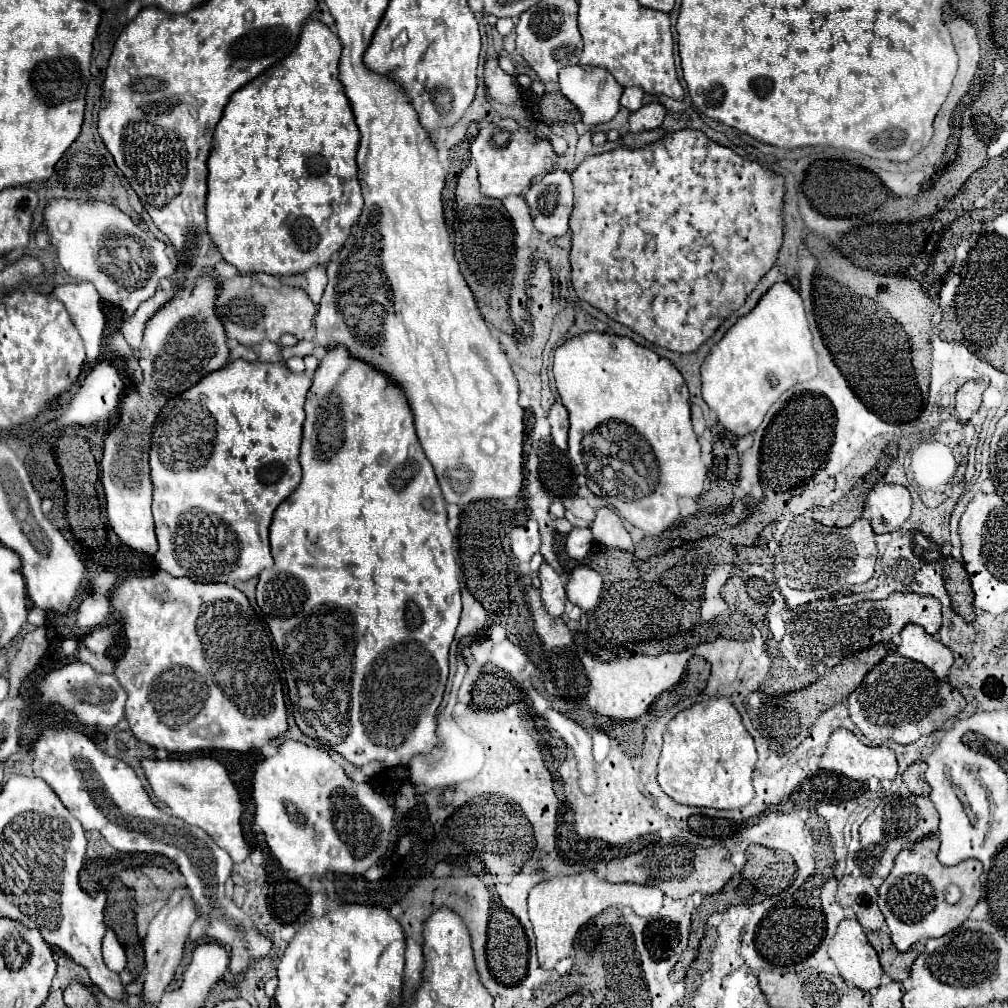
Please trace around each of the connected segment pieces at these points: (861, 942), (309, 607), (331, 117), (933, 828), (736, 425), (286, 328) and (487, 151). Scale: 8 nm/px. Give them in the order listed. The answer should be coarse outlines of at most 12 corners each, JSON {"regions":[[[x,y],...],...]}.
{"regions":[[[844,919],[828,945],[840,975],[860,989],[882,967],[862,925]],[[326,353],[262,609],[296,725],[434,753],[455,537],[406,397]],[[340,39],[238,89],[206,229],[240,273],[328,263],[364,201]],[[890,793],[860,825],[856,865],[886,877],[900,849],[938,831],[938,811]],[[774,283],[702,363],[728,431],[816,377],[802,297]],[[218,277],[214,309],[230,341],[304,339],[316,307],[304,289]],[[510,117],[470,151],[480,191],[524,195],[550,173],[554,147]]]}

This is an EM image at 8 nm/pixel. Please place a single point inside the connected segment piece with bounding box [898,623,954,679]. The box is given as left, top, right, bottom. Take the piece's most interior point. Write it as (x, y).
(916, 643)

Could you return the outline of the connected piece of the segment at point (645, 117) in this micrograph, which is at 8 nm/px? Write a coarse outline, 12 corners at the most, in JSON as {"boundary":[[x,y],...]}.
{"boundary":[[660,103],[642,105],[630,115],[630,131],[642,133],[662,125]]}

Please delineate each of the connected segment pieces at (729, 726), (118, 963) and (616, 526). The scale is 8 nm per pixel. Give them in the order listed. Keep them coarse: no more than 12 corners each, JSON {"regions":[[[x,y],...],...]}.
{"regions":[[[728,697],[666,726],[658,783],[676,803],[738,809],[758,761]],[[112,929],[102,939],[102,957],[110,971],[126,967],[126,953]],[[600,507],[590,525],[594,541],[624,547],[626,527],[618,513]]]}

